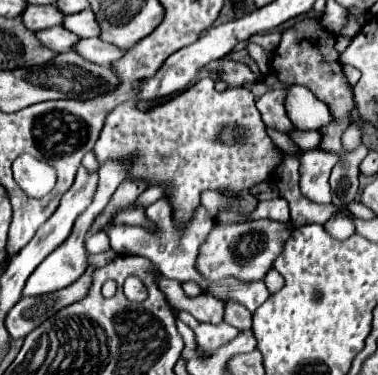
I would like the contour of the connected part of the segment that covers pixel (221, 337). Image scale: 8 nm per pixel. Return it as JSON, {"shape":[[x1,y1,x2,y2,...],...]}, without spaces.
{"shape":[[181,311,181,319,185,325,189,325,193,331,195,331,195,337,197,337,197,343,201,345,203,351,211,351,227,341,231,341,239,331,233,329,231,325,227,323,221,323,221,325,211,325,211,323,203,323,203,321,197,321,193,315,189,315,187,311]]}

